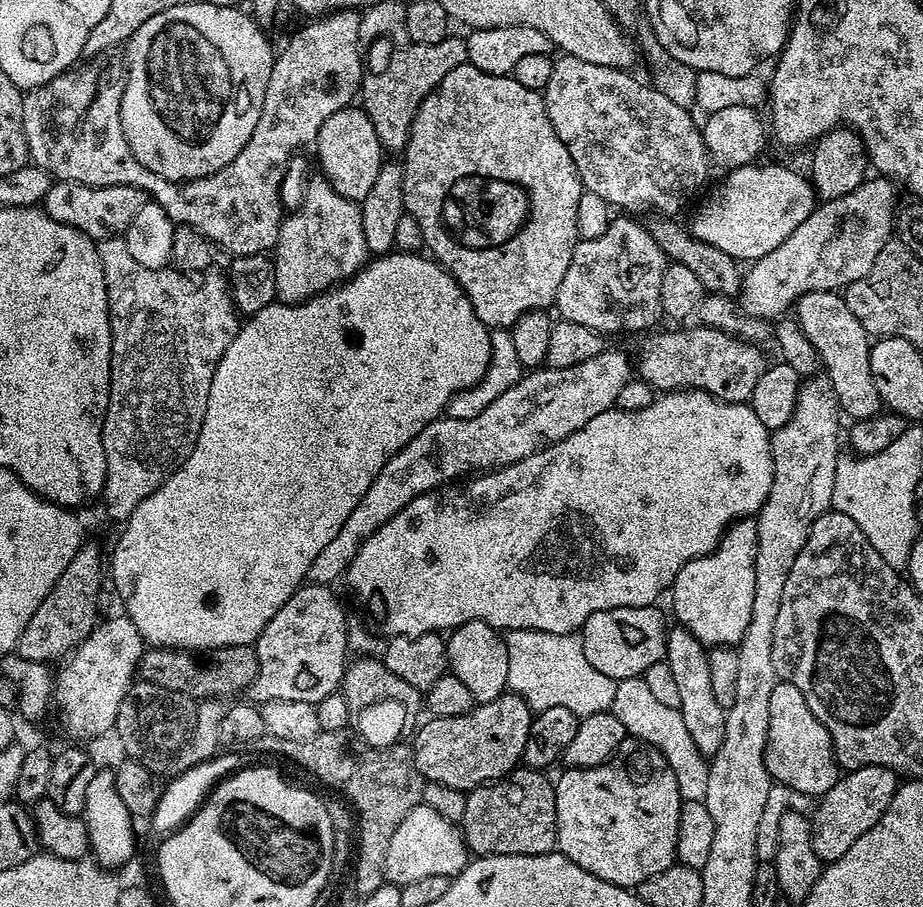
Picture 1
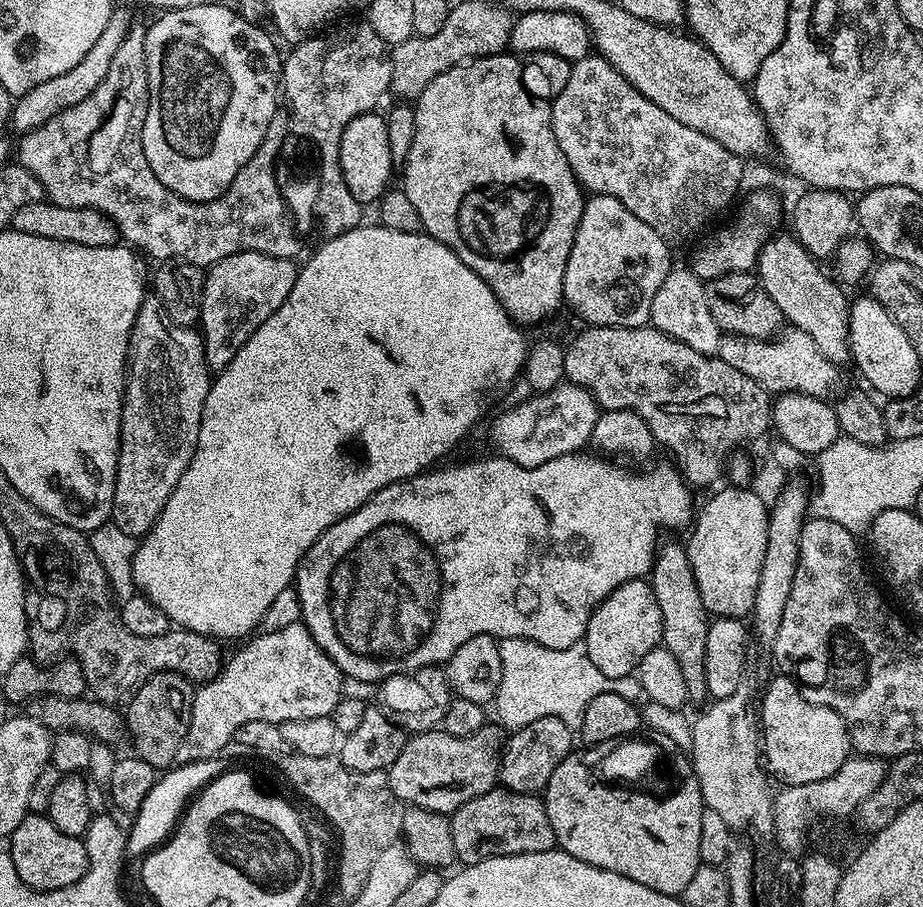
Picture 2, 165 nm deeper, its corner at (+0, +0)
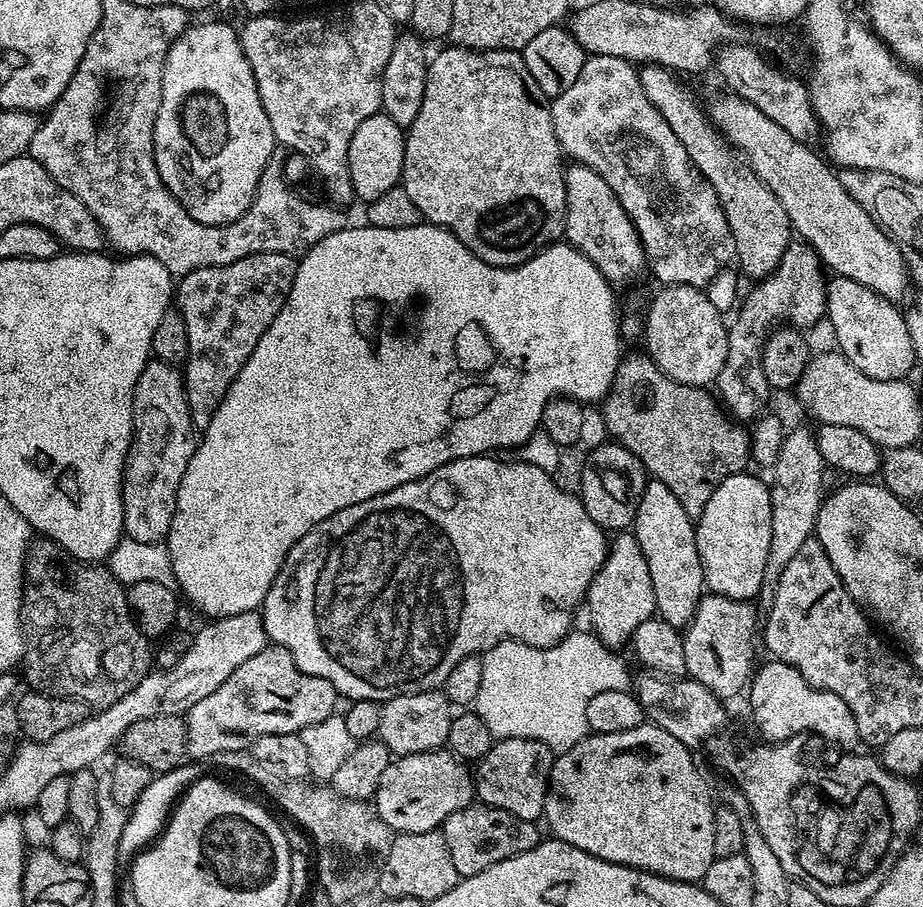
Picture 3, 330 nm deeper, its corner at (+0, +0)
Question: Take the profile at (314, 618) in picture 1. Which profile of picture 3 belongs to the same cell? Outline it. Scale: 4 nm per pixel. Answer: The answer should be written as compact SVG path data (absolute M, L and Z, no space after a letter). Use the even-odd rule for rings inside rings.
M269 646L264 648L254 658L242 662L214 694L194 702L186 714L184 725L188 735L188 754L192 758L210 758L219 752L234 750L239 752L247 749L250 744L249 738L255 738L262 734L290 734L300 733L306 726L314 726L314 722L322 722L322 718L333 715L337 711L336 700L338 693L326 678L314 678L302 670L294 662L290 650Z

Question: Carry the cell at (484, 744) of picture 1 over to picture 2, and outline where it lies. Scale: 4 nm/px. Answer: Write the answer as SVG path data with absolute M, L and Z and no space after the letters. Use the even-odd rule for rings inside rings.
M485 726L474 734L452 736L443 730L417 731L405 739L402 754L388 767L390 790L401 802L413 808L451 814L470 798L497 787L500 754L506 739L499 727Z

